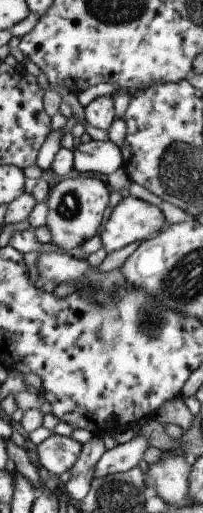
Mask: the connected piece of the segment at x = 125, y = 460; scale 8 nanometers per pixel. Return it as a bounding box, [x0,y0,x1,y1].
[91,431,149,480]

